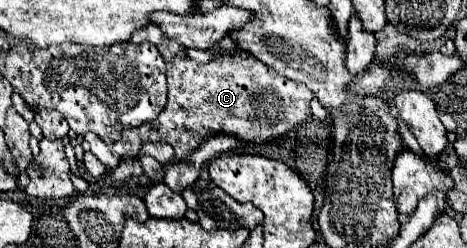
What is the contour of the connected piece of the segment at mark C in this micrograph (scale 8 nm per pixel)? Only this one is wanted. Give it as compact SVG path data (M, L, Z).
M235 51L231 55L219 55L215 61L211 63L197 63L191 59L173 59L167 63L167 85L169 85L169 101L167 107L159 113L157 119L143 123L141 127L133 127L133 129L125 129L121 131L121 139L107 145L95 133L87 132L84 139L90 144L90 151L103 161L107 167L113 167L119 163L119 159L123 157L135 157L141 149L143 143L151 141L165 141L175 149L175 157L179 161L189 161L189 155L209 137L215 135L229 135L229 137L239 137L239 141L243 141L243 145L267 145L273 139L281 137L283 133L287 133L287 129L291 129L291 125L299 125L303 121L307 121L311 117L311 109L309 109L309 101L313 97L313 93L307 89L307 85L303 83L295 83L279 73L275 73L275 69L271 69L269 65L263 65L263 61L259 61L257 57L253 57L247 51Z

